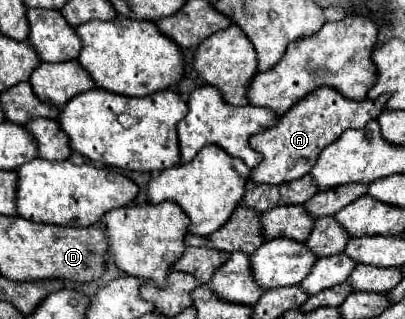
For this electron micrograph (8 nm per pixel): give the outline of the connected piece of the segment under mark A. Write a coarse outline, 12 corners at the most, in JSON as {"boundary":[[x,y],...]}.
{"boundary":[[329,86],[255,134],[259,184],[311,172],[343,130],[377,120],[389,96],[355,102]]}

